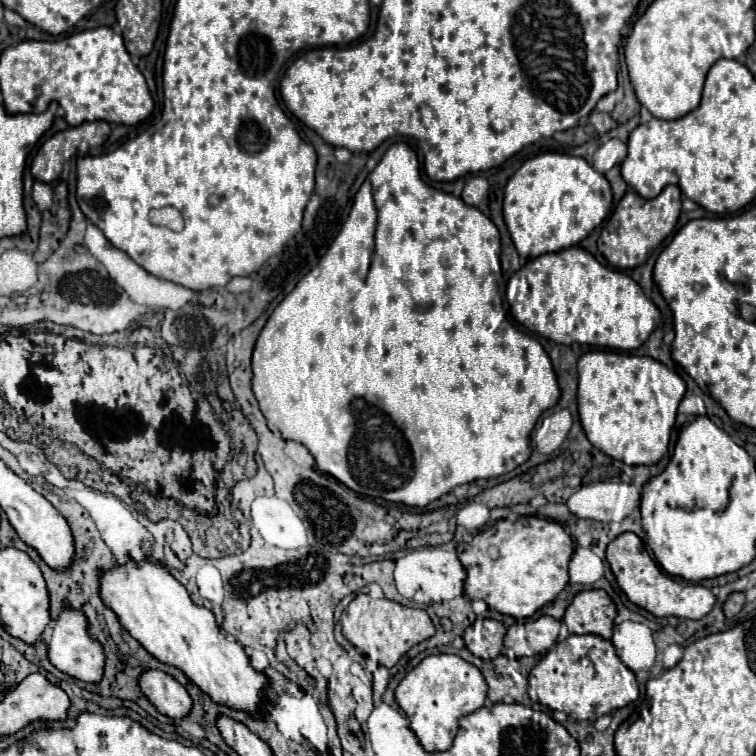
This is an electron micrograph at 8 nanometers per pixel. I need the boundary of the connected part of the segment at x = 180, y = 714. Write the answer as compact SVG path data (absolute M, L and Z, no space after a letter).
M149 670L139 680L143 694L149 702L169 718L185 718L193 710L193 700L187 690L165 672Z

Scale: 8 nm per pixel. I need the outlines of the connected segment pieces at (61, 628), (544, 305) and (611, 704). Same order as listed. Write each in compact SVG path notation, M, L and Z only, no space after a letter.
M65 608L59 616L59 620L55 622L51 640L49 640L49 660L53 666L57 666L61 672L83 680L83 682L91 682L91 684L99 684L103 678L103 666L105 666L105 654L101 652L101 646L89 638L87 634L87 620L83 616L83 612L77 610L69 610Z
M579 246L529 260L508 280L506 299L519 324L567 346L579 342L613 350L635 350L661 322L657 306L631 276L607 268Z
M571 634L557 642L531 670L529 696L551 710L563 710L577 720L597 720L617 708L637 700L639 688L635 674L619 660L611 640L597 634Z

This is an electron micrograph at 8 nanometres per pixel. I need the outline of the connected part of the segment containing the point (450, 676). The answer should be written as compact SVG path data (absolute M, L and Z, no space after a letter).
M455 654L427 656L397 686L395 700L411 722L411 730L427 752L449 750L459 730L459 718L475 712L487 700L487 684L477 666Z

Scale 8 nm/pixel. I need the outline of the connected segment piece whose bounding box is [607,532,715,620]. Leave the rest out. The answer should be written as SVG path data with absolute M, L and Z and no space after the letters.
M633 532L619 534L607 546L607 562L609 562L609 566L611 566L611 570L613 570L615 578L617 578L619 588L625 592L625 596L633 604L645 608L647 612L651 612L657 618L677 616L677 618L699 620L705 614L709 614L713 604L715 604L715 596L711 594L709 588L697 586L697 584L679 584L669 574L665 574L653 562L653 558L647 554L641 538L637 538L637 534L633 534Z

